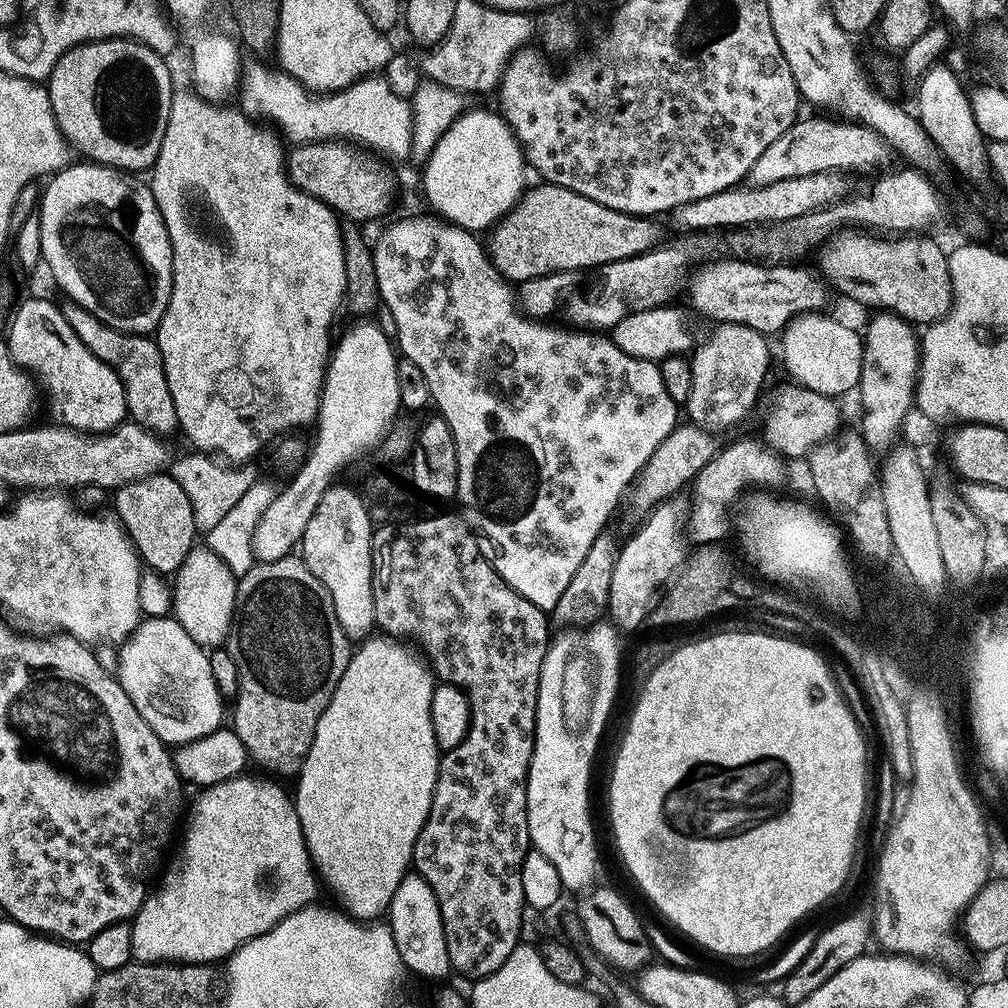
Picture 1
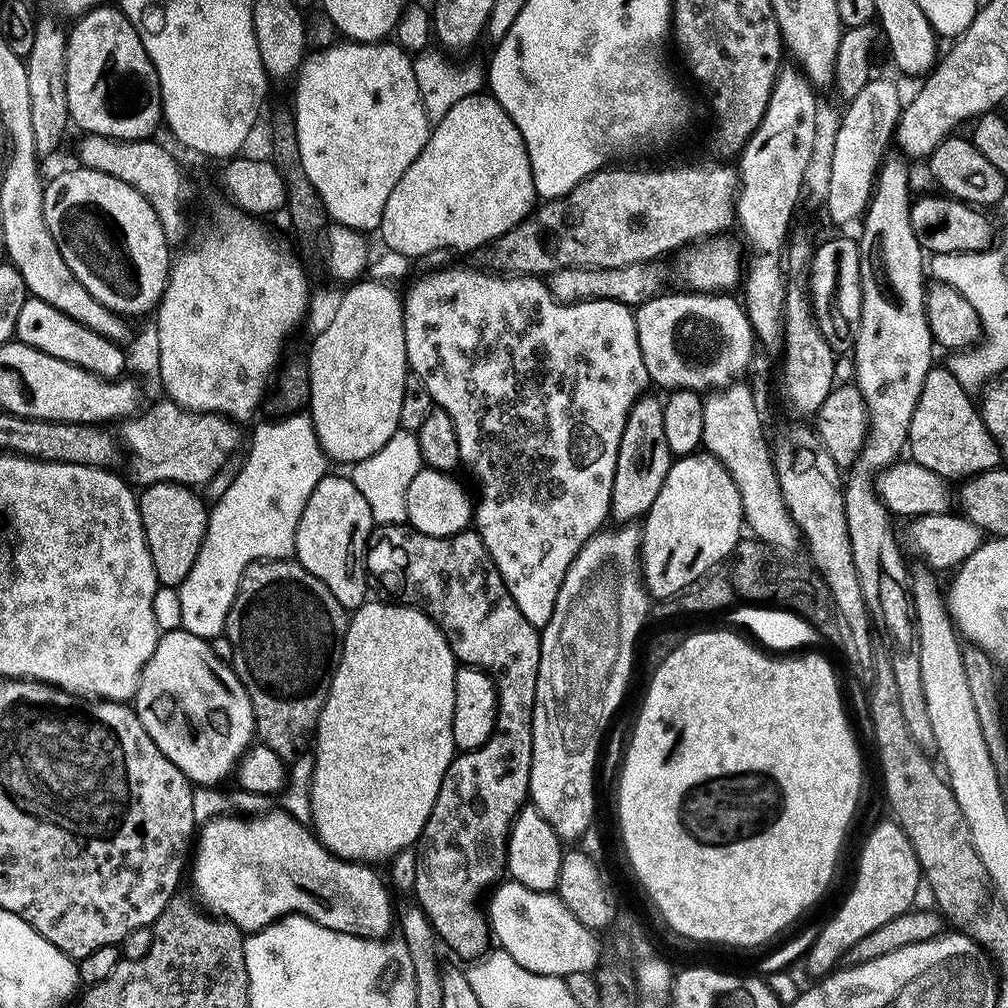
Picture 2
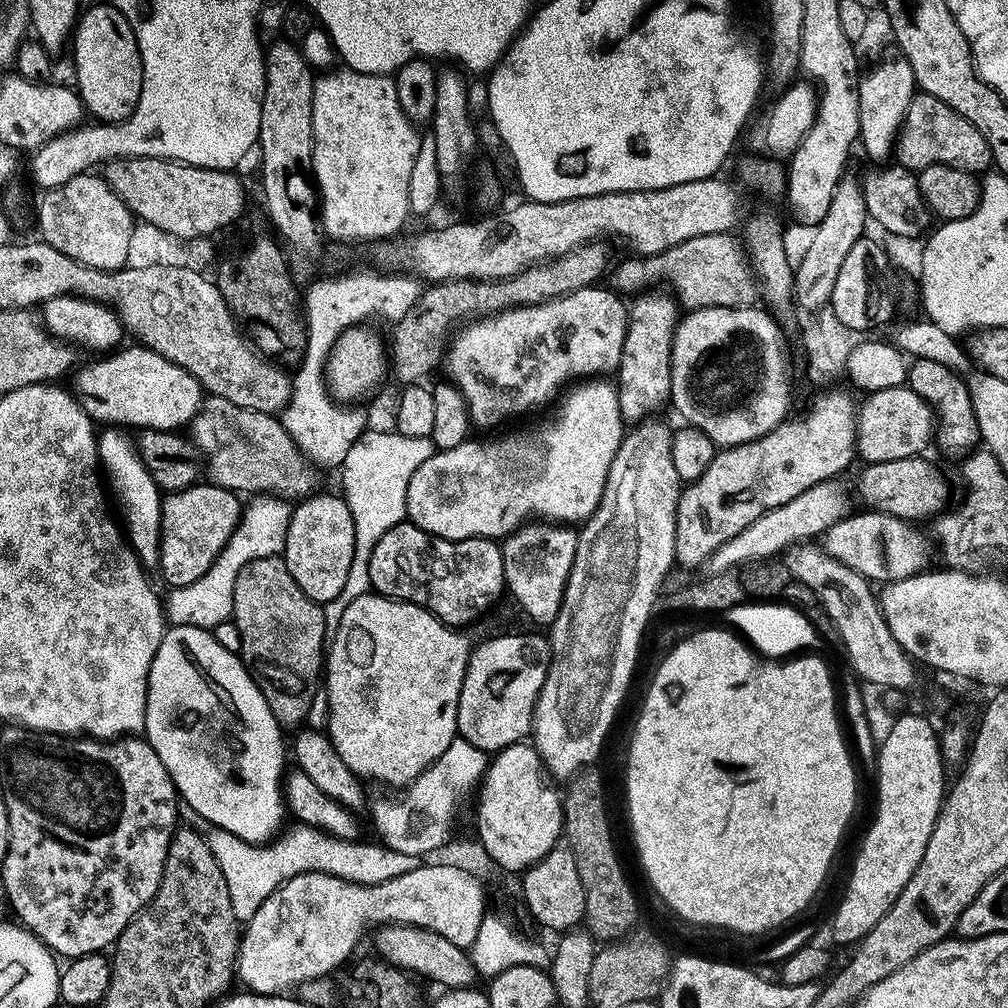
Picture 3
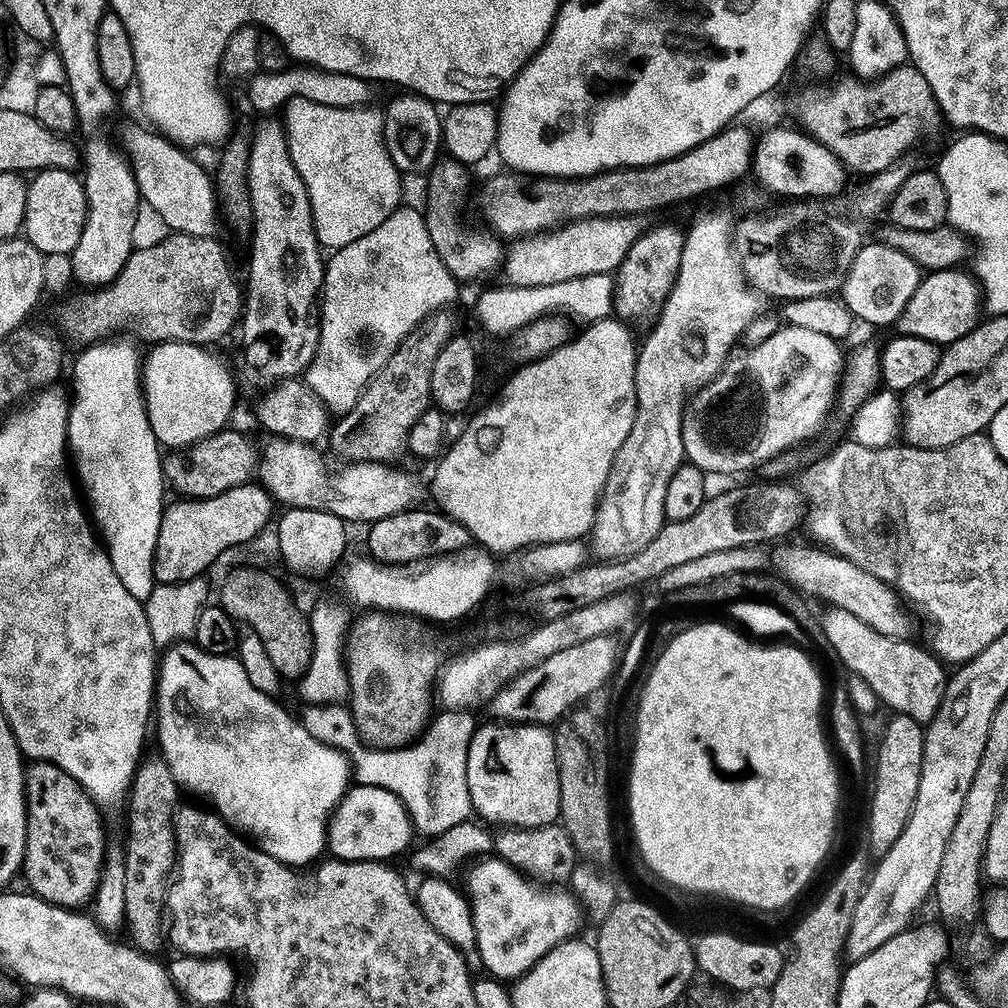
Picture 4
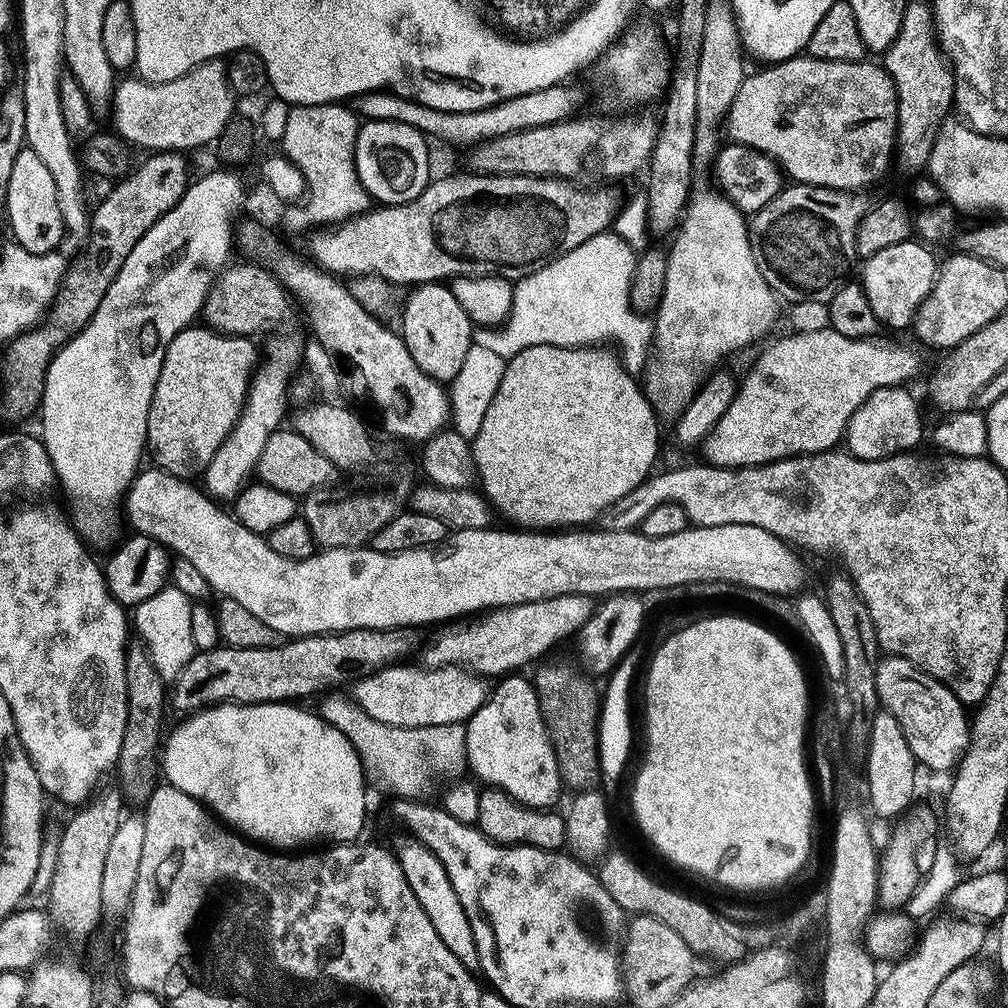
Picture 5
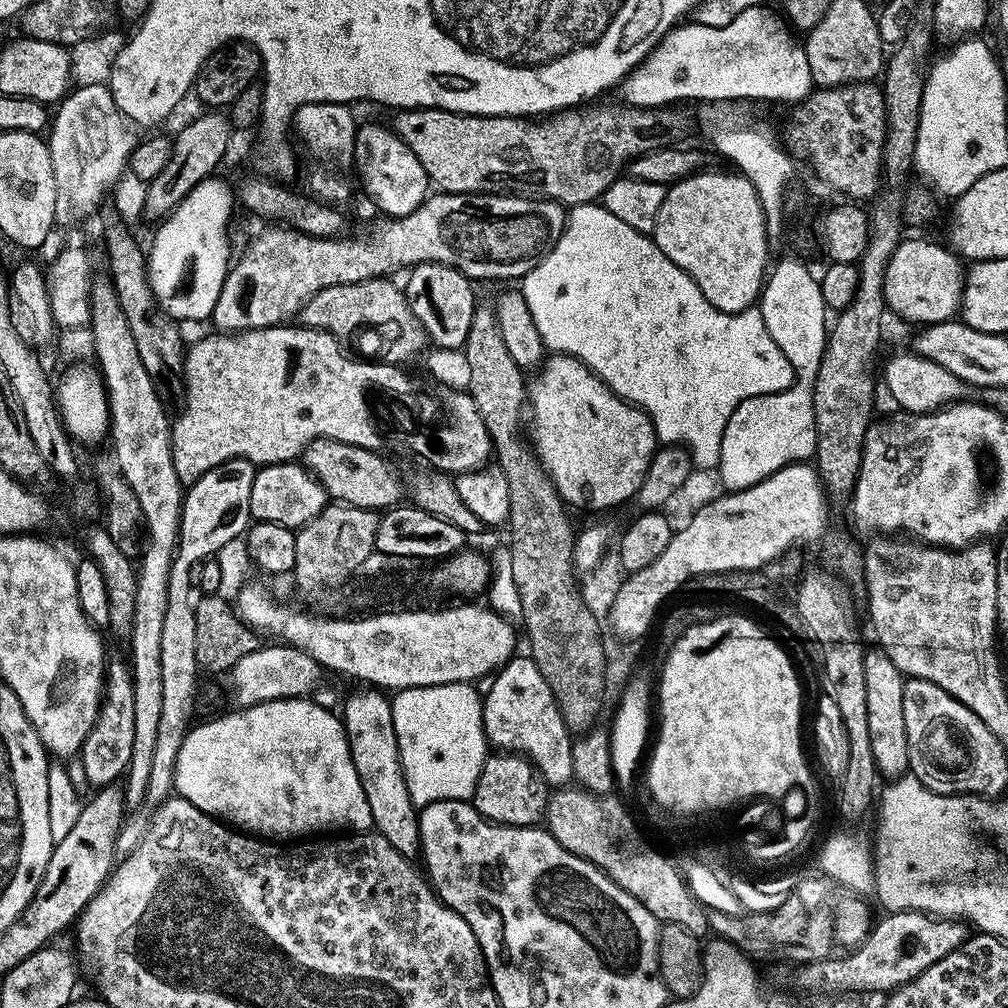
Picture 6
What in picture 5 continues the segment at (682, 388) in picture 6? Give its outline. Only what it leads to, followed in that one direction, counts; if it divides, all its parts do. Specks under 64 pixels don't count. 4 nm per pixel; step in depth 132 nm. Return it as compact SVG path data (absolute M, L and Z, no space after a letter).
M640 193L629 201L627 199L617 212L612 228L613 231L600 232L594 238L582 242L582 246L574 250L560 252L534 274L519 277L514 284L512 312L508 319L500 327L477 327L474 332L475 343L494 350L495 354L502 357L511 358L530 346L553 344L563 348L582 348L604 346L609 343L607 340L613 340L614 343L624 347L624 352L622 351L624 367L633 374L639 373L639 368L643 369L649 359L650 345L654 340L653 325L649 321L647 324L644 321L647 319L633 309L631 300L632 276L636 272L638 257L636 252L646 250L650 244L647 197Z

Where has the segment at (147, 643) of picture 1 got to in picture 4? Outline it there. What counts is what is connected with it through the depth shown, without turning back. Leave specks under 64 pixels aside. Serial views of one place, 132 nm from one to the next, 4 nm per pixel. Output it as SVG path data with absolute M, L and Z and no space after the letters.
M195 642L173 644L163 651L158 660L158 675L154 693L154 736L156 732L157 738L160 739L161 749L159 748L159 751L169 764L169 768L181 789L189 788L190 791L205 796L213 804L209 805L223 816L233 829L239 830L249 837L260 836L258 846L263 852L273 856L275 860L280 860L289 866L300 866L296 864L308 863L311 865L321 859L320 851L322 853L325 851L328 838L328 817L340 805L340 799L350 787L350 765L348 757L343 756L338 750L328 748L322 742L318 742L318 738L310 738L303 723L297 717L295 720L282 705L275 703L278 702L273 697L267 696L250 682L246 676L246 670L240 665L235 655L208 653Z

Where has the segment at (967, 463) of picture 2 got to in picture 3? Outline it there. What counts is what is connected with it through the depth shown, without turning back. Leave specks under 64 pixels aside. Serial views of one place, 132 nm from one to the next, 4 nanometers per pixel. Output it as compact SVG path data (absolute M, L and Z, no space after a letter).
M915 359L907 371L907 385L916 394L932 405L936 417L935 443L950 454L958 456L971 451L979 441L976 415L973 412L972 396L967 381L957 372L940 362L930 359Z

